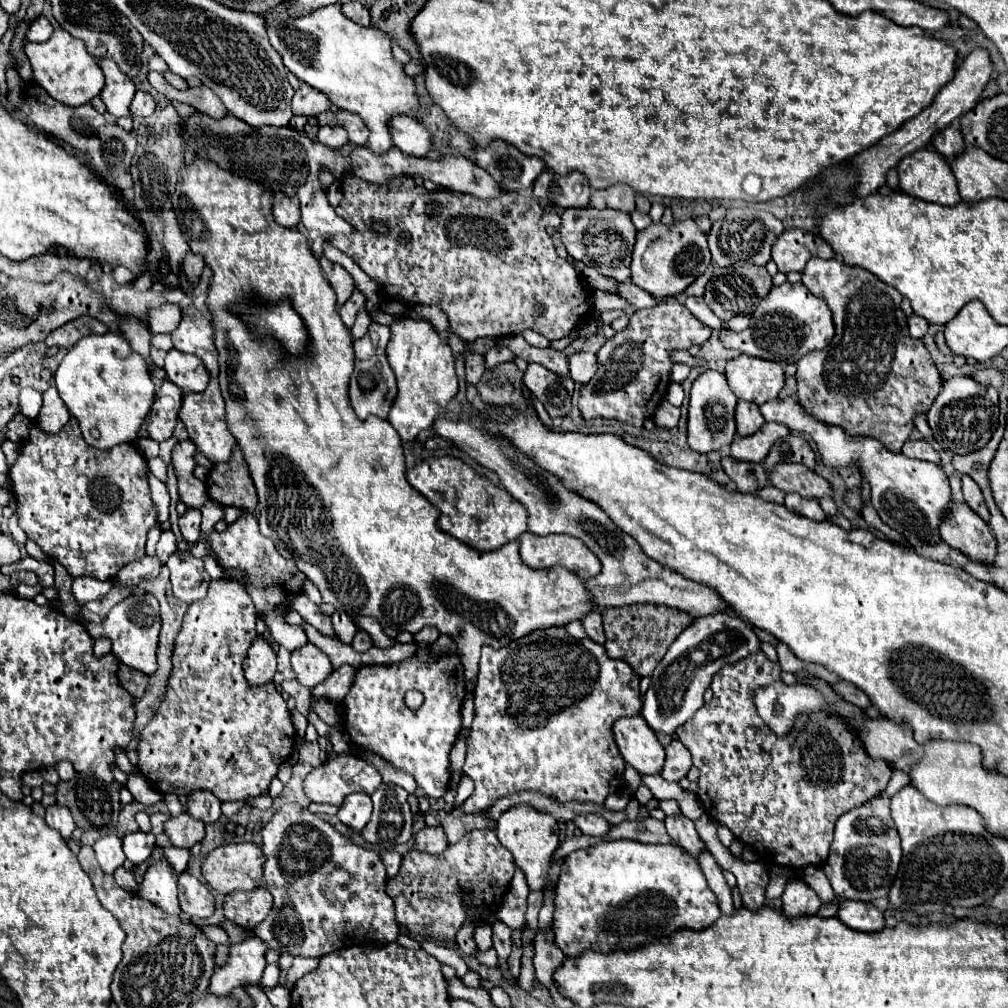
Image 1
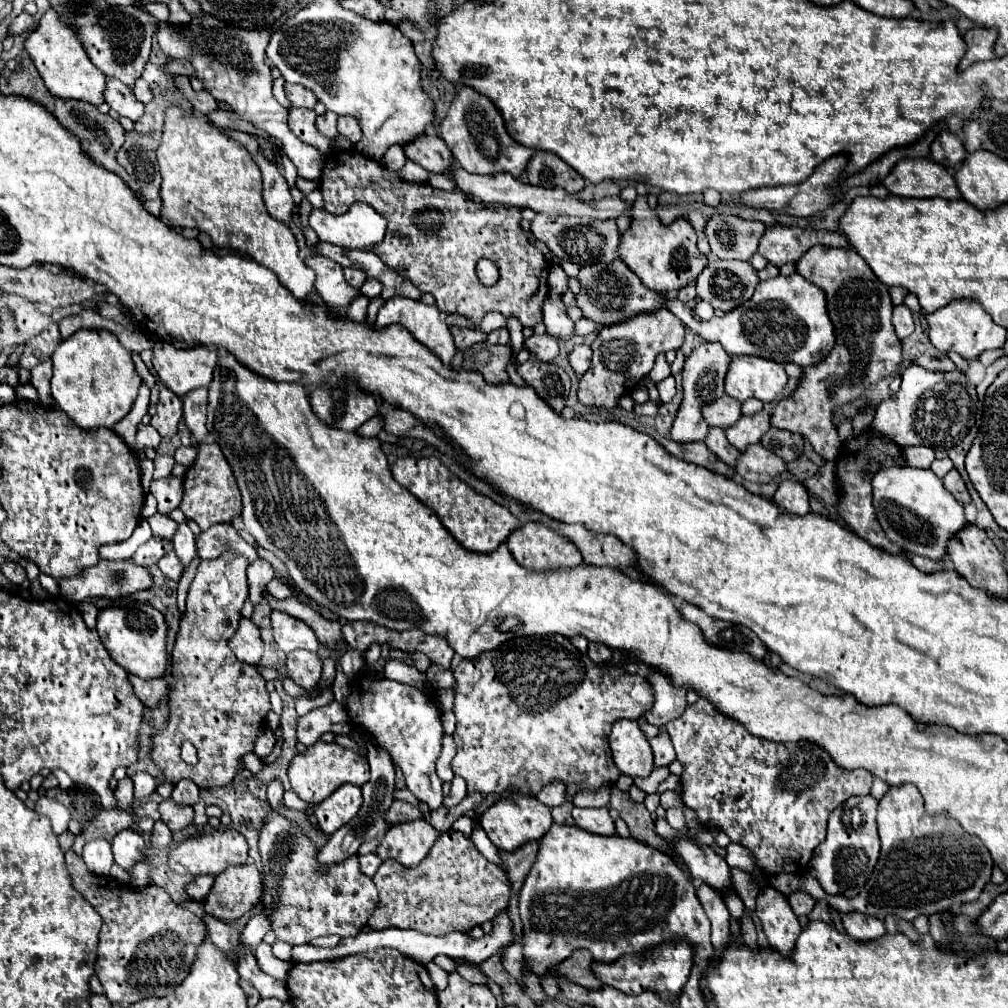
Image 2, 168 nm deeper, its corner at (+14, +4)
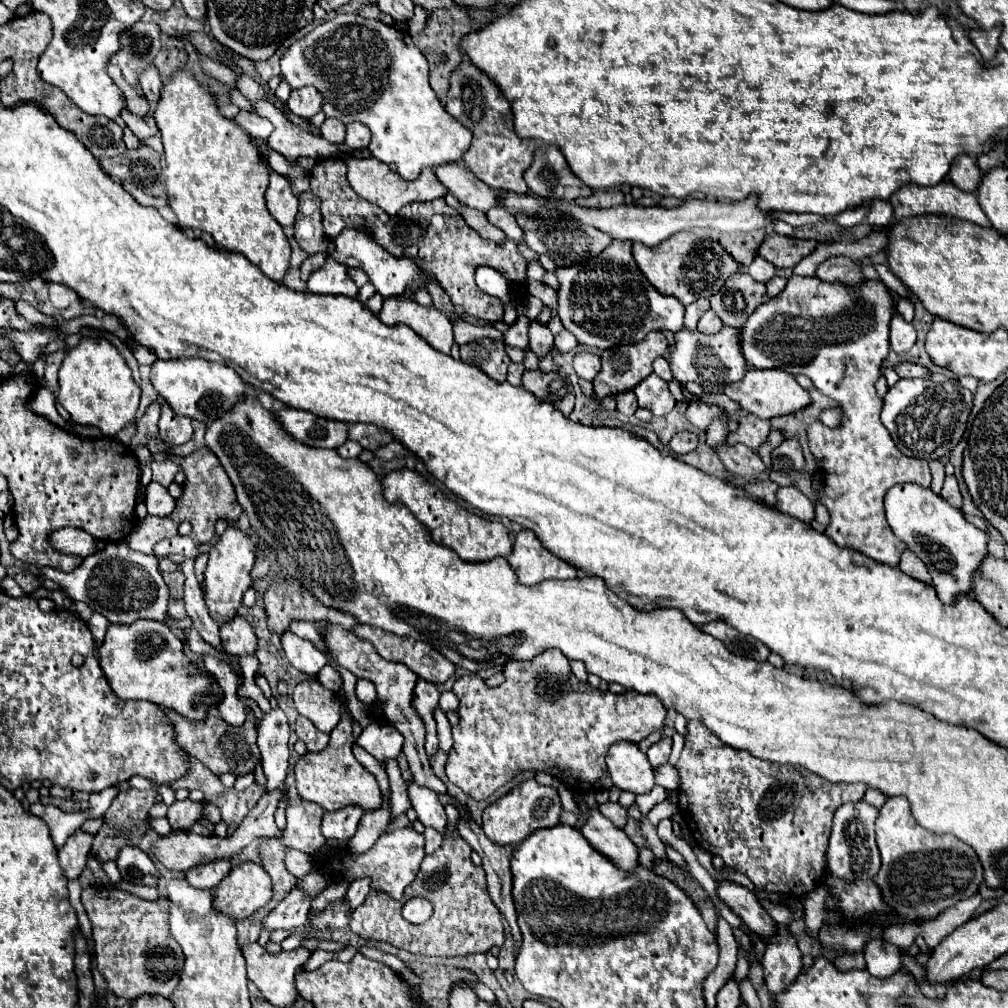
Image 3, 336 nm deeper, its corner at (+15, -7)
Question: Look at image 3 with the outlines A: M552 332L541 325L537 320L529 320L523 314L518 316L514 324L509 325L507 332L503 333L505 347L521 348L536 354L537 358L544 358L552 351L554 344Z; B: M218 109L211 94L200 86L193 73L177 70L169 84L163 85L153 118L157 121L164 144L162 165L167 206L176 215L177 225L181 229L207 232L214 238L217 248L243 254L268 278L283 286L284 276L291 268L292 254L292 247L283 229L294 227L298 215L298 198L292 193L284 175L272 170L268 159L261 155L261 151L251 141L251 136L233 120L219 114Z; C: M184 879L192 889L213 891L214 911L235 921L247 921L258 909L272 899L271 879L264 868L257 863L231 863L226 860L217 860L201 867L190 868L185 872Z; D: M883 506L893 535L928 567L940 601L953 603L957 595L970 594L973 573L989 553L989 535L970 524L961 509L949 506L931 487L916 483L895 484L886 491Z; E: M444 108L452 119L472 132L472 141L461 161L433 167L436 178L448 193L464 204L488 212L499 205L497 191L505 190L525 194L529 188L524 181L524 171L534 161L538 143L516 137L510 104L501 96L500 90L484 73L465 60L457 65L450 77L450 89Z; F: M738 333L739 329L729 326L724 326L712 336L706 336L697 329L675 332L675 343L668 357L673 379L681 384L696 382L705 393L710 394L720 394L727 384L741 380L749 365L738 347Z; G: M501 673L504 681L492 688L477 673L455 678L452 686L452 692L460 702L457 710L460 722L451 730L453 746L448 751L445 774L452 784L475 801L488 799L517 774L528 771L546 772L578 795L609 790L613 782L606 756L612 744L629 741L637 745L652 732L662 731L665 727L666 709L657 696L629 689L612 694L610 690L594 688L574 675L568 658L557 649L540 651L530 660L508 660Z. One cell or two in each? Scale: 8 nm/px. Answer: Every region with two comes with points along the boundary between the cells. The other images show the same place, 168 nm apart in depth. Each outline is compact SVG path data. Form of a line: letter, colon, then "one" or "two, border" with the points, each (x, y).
A: two, border (533, 321), (528, 325), (528, 348)
B: two, border (261, 155), (258, 159), (268, 172), (268, 183), (264, 192), (265, 207), (283, 228)
C: two, border (234, 864), (223, 878), (213, 891)
D: one
E: two, border (462, 160), (478, 178), (495, 192)
F: one
G: one

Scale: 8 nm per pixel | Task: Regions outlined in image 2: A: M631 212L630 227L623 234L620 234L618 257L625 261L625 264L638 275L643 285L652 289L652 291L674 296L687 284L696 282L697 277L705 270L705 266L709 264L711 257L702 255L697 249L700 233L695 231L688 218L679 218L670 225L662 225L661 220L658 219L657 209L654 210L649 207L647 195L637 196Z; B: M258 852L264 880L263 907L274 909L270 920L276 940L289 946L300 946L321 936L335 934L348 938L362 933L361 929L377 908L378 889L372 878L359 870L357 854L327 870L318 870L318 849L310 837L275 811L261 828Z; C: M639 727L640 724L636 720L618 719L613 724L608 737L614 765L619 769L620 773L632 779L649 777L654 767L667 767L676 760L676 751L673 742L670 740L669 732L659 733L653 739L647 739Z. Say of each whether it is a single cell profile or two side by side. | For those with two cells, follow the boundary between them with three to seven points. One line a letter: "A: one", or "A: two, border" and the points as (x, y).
A: one
B: one
C: two, border (648, 739), (652, 753), (654, 766)

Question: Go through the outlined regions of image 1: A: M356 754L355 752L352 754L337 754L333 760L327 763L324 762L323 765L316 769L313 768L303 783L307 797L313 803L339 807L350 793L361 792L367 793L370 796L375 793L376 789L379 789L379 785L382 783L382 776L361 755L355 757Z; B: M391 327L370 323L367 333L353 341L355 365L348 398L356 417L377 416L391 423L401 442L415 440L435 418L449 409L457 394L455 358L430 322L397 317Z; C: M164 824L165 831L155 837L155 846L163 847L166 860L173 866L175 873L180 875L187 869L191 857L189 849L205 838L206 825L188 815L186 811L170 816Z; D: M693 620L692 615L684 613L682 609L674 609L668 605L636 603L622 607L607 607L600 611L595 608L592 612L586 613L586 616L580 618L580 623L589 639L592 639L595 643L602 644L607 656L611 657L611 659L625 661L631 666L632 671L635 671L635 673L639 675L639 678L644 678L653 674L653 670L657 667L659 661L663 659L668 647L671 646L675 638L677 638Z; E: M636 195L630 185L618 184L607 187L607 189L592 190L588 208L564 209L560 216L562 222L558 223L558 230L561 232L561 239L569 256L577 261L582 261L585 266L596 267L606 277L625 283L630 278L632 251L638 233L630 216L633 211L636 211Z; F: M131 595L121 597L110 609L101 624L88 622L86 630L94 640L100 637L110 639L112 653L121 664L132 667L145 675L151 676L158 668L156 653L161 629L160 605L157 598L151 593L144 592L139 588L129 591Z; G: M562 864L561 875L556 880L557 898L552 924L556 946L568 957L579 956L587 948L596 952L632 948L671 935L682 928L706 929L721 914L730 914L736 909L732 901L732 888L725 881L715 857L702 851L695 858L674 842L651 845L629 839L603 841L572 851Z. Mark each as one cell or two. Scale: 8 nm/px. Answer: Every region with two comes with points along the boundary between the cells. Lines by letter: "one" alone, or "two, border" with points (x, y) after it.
A: one
B: two, border (390, 327), (390, 339), (385, 348), (385, 356), (395, 377), (396, 393), (387, 418)
C: two, border (164, 831), (164, 834), (175, 846), (188, 849)
D: two, border (599, 611), (603, 625), (602, 643)
E: two, border (590, 206), (597, 209), (610, 208), (620, 210), (629, 214)
F: one
G: two, border (696, 858), (710, 890), (717, 897), (718, 906), (722, 913)

